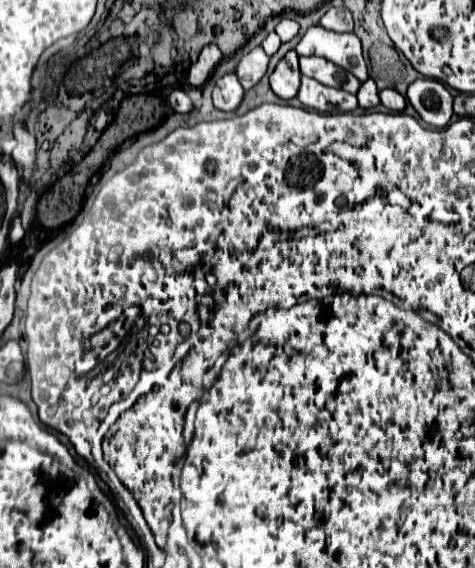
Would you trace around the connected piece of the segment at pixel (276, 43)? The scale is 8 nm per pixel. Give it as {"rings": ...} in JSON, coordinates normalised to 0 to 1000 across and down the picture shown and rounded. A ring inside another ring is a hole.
{"rings":[[[577,55],[573,58],[564,58],[560,62],[560,69],[552,72],[552,86],[560,90],[560,97],[577,97],[581,90],[585,90],[585,83],[589,83],[589,69],[585,69],[585,62],[577,62]]]}

